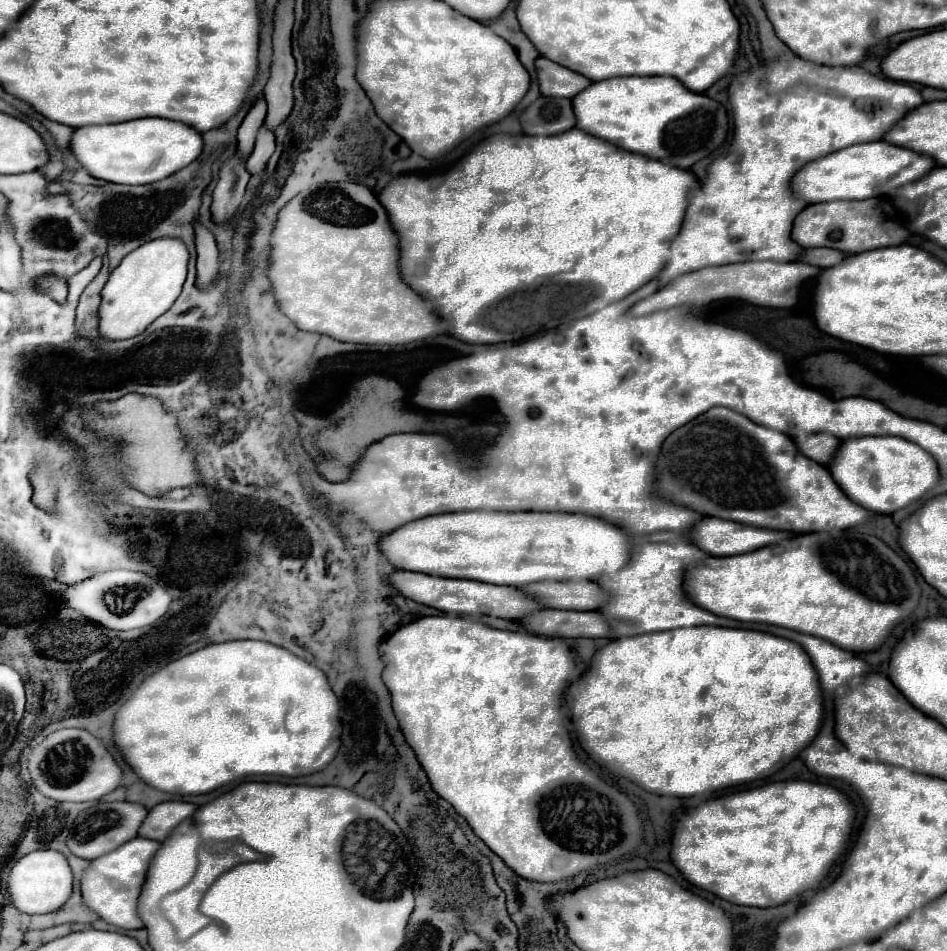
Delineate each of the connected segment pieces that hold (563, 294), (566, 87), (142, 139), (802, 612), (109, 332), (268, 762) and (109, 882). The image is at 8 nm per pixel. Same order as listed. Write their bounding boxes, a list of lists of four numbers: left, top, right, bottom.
[[378,128,696,344],[536,58,592,98],[72,118,204,184],[684,530,920,652],[98,238,188,340],[114,640,342,794],[82,836,160,930]]

